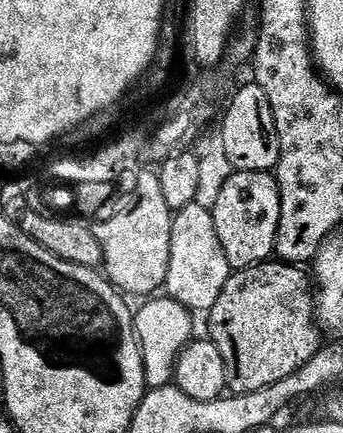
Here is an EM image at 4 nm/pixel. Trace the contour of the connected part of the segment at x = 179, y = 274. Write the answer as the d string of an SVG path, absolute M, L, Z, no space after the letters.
M191 204L175 211L170 236L169 264L162 287L167 297L182 304L189 312L211 310L230 273L222 244L218 244L218 234L214 232L211 209L207 205L198 205Z

